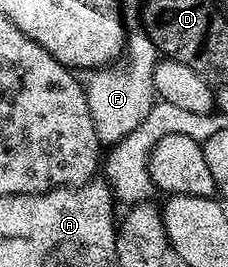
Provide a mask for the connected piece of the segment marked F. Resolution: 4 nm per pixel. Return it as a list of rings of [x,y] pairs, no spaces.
[[[131,24],[125,31],[125,55],[133,60],[127,62],[122,71],[99,69],[85,81],[87,104],[93,118],[94,131],[97,133],[100,146],[113,147],[131,134],[145,119],[157,96],[153,85],[153,73],[159,60],[159,54],[152,39],[142,24]]]

